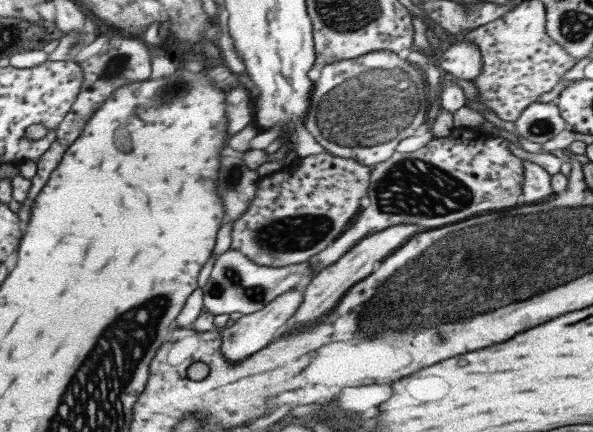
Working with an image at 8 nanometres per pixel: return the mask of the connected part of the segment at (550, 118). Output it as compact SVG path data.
M532 102L521 112L517 120L512 122L514 131L532 143L546 143L561 131L569 128L560 117L557 106L549 102Z

